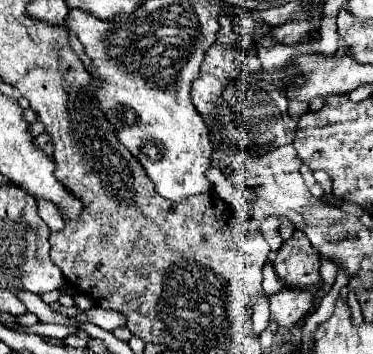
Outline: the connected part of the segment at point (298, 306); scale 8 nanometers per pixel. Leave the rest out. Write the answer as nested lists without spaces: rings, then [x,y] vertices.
[[[281,287],[277,293],[269,295],[269,321],[279,323],[279,327],[293,327],[299,319],[303,319],[313,309],[313,293],[297,287]]]

